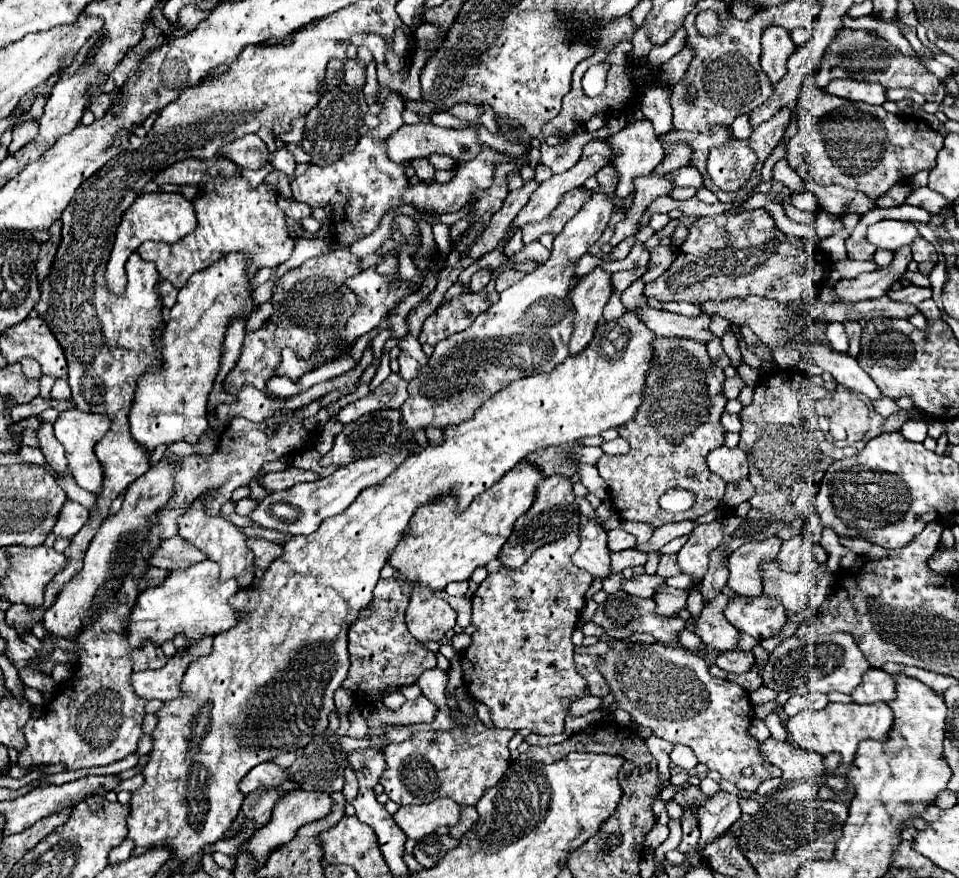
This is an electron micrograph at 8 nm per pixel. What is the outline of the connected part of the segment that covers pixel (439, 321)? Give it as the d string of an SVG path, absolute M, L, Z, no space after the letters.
M463 292L451 300L447 300L433 316L425 320L423 332L419 334L421 344L437 344L439 340L447 338L449 334L463 332L469 328L475 318L489 310L495 300L483 298L483 292Z

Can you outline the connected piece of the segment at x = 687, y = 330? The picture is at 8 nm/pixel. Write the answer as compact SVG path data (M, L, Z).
M651 306L633 308L639 320L655 334L655 336L673 336L673 338L693 338L699 342L709 342L713 338L709 330L709 316L681 316L665 310L655 310Z

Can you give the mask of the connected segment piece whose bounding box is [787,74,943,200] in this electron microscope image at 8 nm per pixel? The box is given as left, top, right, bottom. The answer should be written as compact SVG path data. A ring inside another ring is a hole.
M812 74L803 80L797 105L799 132L787 144L787 160L803 180L811 176L823 186L841 184L873 200L885 194L895 182L903 182L919 170L935 168L937 154L943 148L943 136L927 122L893 116L883 106L827 96L817 87ZM839 132L843 136L841 144L837 138Z

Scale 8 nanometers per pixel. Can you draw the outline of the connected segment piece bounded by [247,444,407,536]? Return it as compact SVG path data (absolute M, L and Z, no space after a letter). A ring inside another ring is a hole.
M399 444L395 448L391 448L391 452L385 452L385 454L379 454L375 458L363 458L363 460L357 460L357 462L351 462L347 466L341 466L337 468L331 476L327 478L319 478L315 482L309 482L309 484L297 484L295 488L289 488L289 490L283 490L283 492L275 492L275 494L269 494L247 518L261 526L261 528L267 528L267 530L277 530L277 532L283 532L283 534L291 534L291 536L297 536L297 534L313 534L319 524L331 516L337 516L341 514L357 496L363 488L371 486L371 484L377 484L379 480L387 478L395 466L399 464L399 460L403 460L403 456L407 456L407 450L405 448L399 448ZM275 502L283 502L283 504L291 504L291 506L297 506L299 508L299 516L293 520L293 522L287 522L283 518L277 518L275 514L271 514L271 506Z

